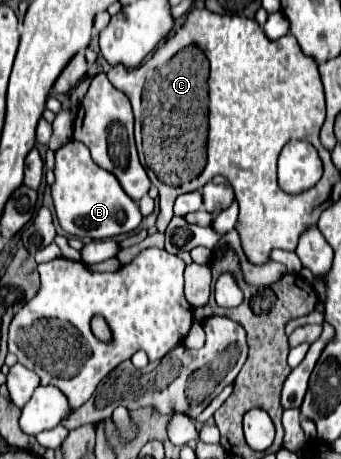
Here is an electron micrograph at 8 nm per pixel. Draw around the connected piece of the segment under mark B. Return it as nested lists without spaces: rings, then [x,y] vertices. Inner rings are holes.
[[[70,141],[56,151],[56,183],[52,185],[52,199],[60,227],[80,239],[108,239],[122,233],[134,231],[142,213],[138,205],[120,189],[118,179],[94,165],[86,145]]]

